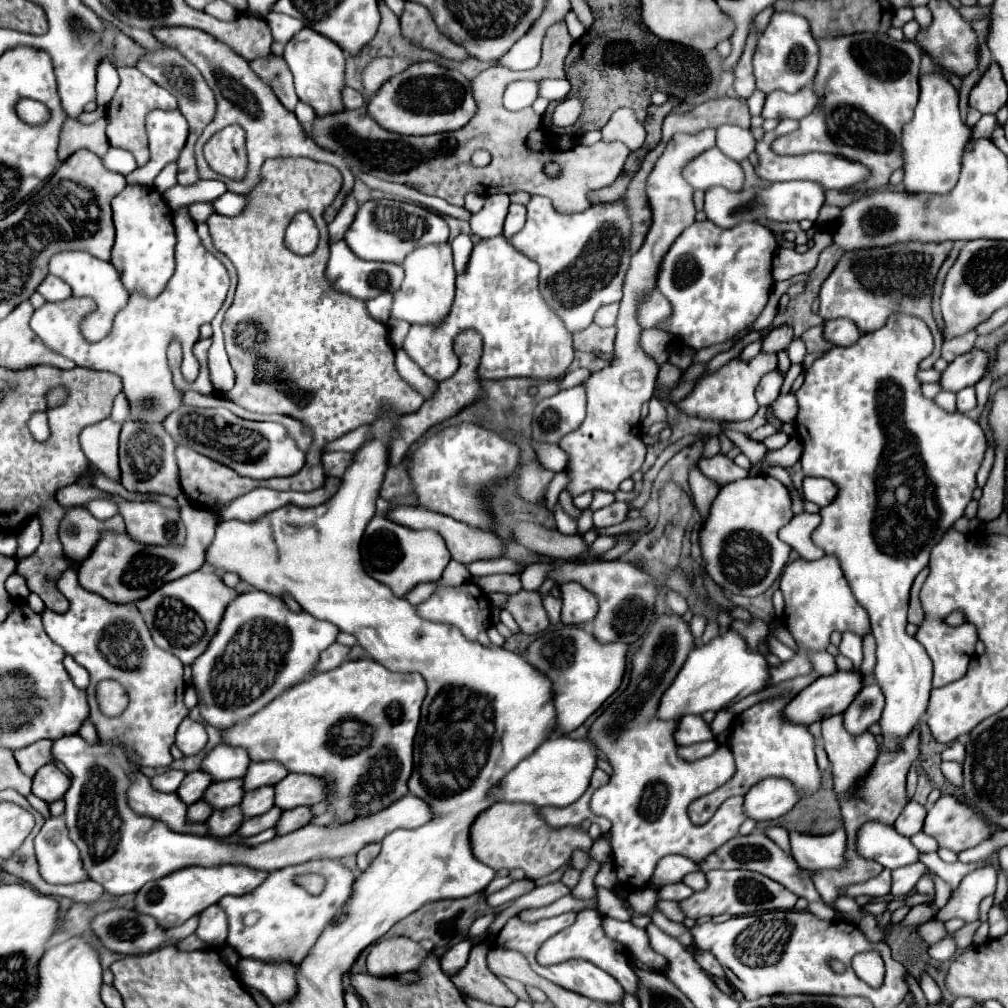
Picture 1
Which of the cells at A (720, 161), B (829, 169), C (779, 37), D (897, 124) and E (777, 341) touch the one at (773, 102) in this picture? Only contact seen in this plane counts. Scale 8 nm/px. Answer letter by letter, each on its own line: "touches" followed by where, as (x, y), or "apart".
A: apart
B: touches (789, 118)
C: touches (788, 91)
D: touches (815, 106)
E: apart

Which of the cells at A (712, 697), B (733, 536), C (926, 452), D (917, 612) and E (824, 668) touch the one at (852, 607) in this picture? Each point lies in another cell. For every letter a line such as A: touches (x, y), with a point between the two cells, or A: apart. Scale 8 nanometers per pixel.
A: touches (769, 678)
B: touches (782, 569)
C: touches (851, 588)
D: apart
E: touches (811, 658)

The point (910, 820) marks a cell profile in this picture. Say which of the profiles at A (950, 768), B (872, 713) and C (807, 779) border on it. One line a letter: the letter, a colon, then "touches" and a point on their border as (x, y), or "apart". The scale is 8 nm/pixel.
A: apart
B: apart
C: apart

